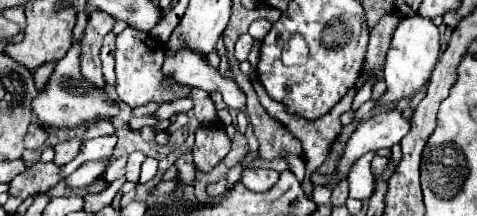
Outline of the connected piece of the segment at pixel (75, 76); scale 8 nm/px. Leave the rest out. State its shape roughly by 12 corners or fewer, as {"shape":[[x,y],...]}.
{"shape":[[81,41],[57,63],[33,113],[51,129],[117,115],[81,73]]}

